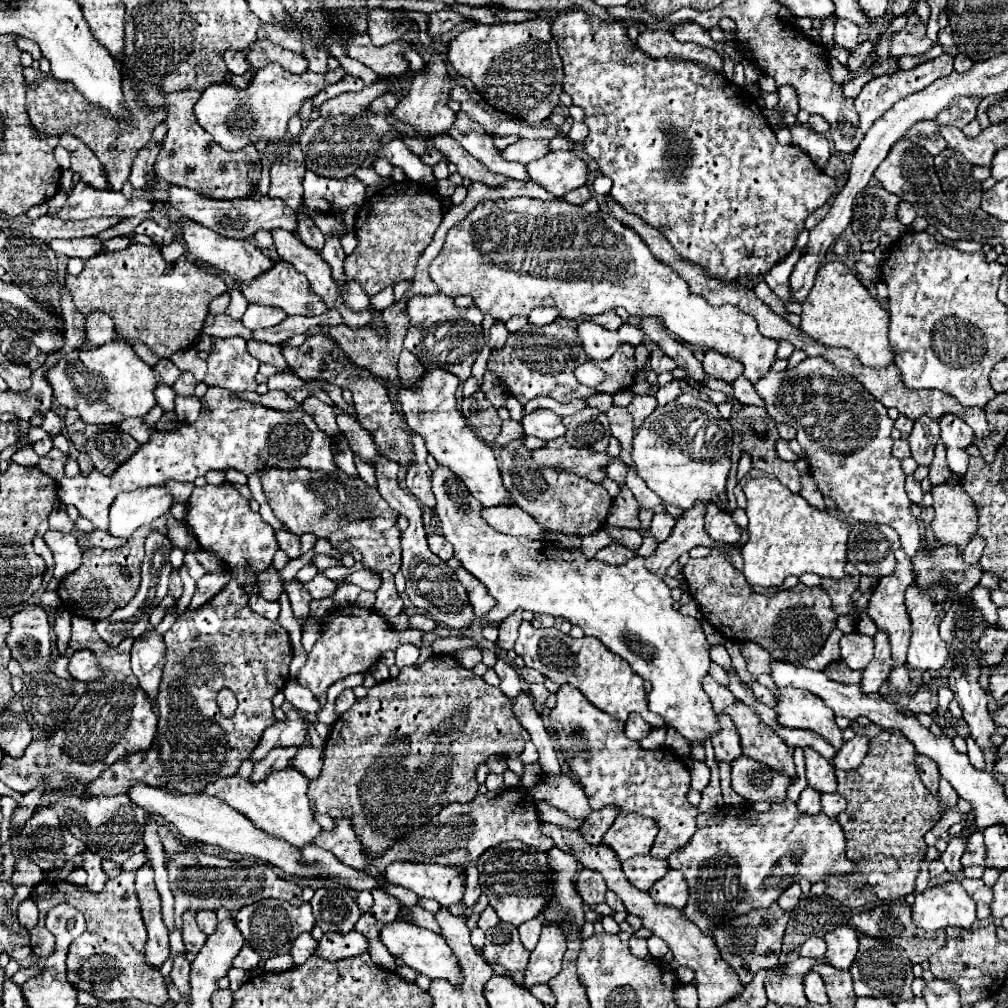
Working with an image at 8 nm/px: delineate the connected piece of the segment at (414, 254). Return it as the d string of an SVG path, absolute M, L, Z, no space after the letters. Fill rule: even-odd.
M404 178L404 181L393 183L368 196L354 222L358 246L354 254L346 256L346 276L358 282L368 296L374 296L386 286L392 286L400 280L410 280L414 276L414 268L420 254L430 244L440 222L440 196L435 194L430 186L411 181L410 178Z

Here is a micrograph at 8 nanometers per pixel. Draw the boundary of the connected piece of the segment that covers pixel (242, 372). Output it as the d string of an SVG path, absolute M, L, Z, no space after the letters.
M240 336L212 338L206 364L206 386L220 386L234 392L254 392L258 388L256 372L260 362L246 352L246 340Z

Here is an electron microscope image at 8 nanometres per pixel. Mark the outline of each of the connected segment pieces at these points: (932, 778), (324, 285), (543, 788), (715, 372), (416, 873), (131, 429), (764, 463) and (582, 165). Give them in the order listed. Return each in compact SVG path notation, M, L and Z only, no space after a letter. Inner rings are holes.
M916 756L916 766L920 768L920 780L922 780L922 784L932 792L932 794L936 794L938 792L938 780L940 780L940 772L938 772L938 766L932 762L932 760L928 760L926 756Z
M274 228L274 230L272 230L272 238L274 238L274 246L276 246L276 252L278 252L280 260L286 260L286 262L290 262L294 268L298 268L298 272L302 272L302 274L310 280L310 286L312 286L314 292L328 304L328 308L338 310L338 312L342 314L344 324L348 324L348 326L352 326L352 328L360 328L360 326L366 326L366 324L370 322L372 310L354 312L352 308L348 308L348 306L344 304L344 300L340 298L340 294L338 294L338 290L336 290L336 282L334 282L332 276L330 276L330 268L328 268L328 264L322 260L320 254L316 254L312 248L306 248L306 244L304 244L302 240L298 240L298 236L292 234L292 232L288 232L288 230Z
M558 774L554 778L542 778L528 792L536 802L546 802L566 812L570 818L584 820L592 812L586 794L580 788L580 782L570 778L568 774Z
M706 350L706 356L704 356L702 364L704 364L706 374L710 374L714 378L720 378L724 382L736 380L736 376L742 374L742 364L740 362L734 362L726 356L720 356L716 350Z
M394 862L386 870L386 880L416 892L422 898L432 898L440 906L452 906L464 896L464 868L438 864L408 864Z
M142 418L140 420L126 420L126 422L120 424L120 428L124 432L128 432L140 444L146 444L148 442L148 436L152 436L152 428L146 426L146 422Z
M742 406L738 412L732 412L730 414L730 424L734 428L734 432L738 432L742 436L742 442L740 442L740 448L742 452L748 452L752 456L752 466L770 474L770 476L776 476L784 486L788 486L792 492L798 492L800 490L800 474L798 470L794 468L792 462L784 462L778 458L776 454L776 442L778 442L778 432L776 432L776 424L772 418L768 418L768 414L764 412L764 408L758 408L758 406Z
M562 150L548 152L540 160L526 164L526 170L532 182L538 182L556 198L562 198L566 192L584 186L588 174L588 166L578 154Z

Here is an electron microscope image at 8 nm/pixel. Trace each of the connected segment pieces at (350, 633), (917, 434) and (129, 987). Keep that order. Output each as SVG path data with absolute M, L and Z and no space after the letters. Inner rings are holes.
M346 606L336 608L330 612L328 618L320 622L322 634L316 640L312 652L308 654L308 662L300 668L297 681L308 690L312 690L316 696L326 692L334 682L356 674L356 672L368 672L370 666L380 660L380 656L386 650L396 650L400 644L414 644L422 648L422 636L420 630L392 630L374 610L358 608L358 606Z
M922 416L914 422L914 430L908 436L912 458L918 462L918 466L930 466L934 456L934 446L940 438L940 426L936 420L930 420L928 416Z
M122 872L118 878L108 880L100 894L94 894L88 888L74 886L66 880L44 880L36 888L32 888L30 898L40 908L40 924L44 922L44 916L52 906L64 902L72 904L86 916L86 932L82 932L80 938L72 942L66 960L68 982L72 986L80 988L82 992L90 992L104 1002L128 998L138 998L154 1006L164 1006L168 1002L164 976L160 974L160 970L150 968L144 962L146 926L140 916L132 872Z

